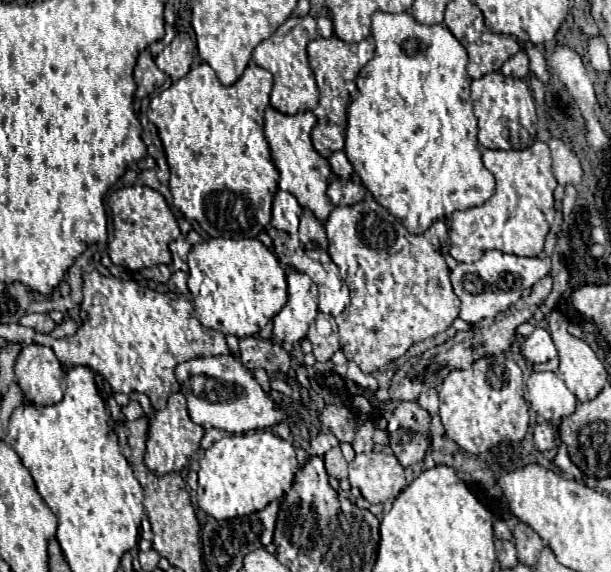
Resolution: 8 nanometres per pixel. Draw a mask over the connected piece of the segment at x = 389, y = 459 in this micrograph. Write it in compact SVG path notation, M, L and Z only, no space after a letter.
M356 454L348 464L350 486L356 486L372 504L392 502L406 488L406 474L394 454Z

